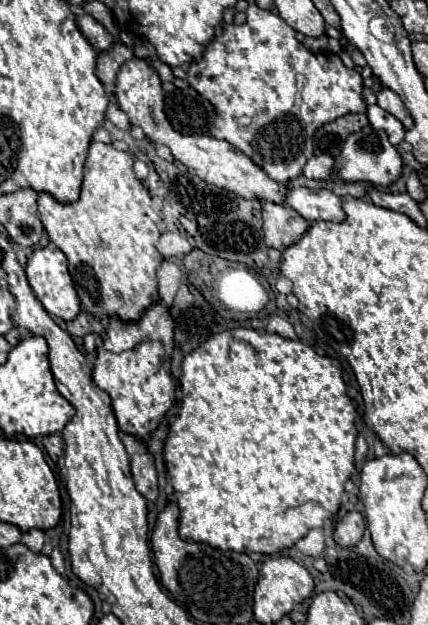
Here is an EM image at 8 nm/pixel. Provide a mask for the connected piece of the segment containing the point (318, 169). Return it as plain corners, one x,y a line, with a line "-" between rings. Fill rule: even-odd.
328,154
310,158
304,166
304,176
308,180
332,180
334,178
334,158

